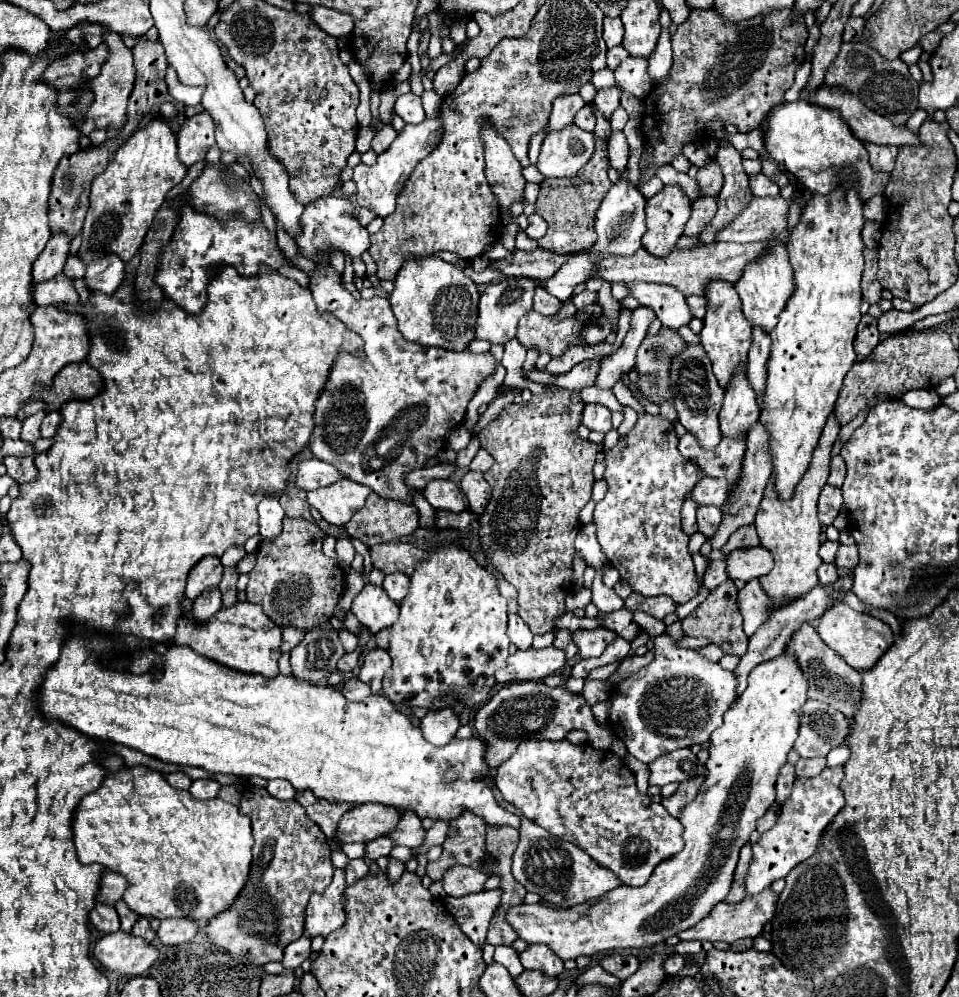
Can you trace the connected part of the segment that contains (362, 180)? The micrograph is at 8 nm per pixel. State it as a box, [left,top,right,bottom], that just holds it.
[353,117,443,217]

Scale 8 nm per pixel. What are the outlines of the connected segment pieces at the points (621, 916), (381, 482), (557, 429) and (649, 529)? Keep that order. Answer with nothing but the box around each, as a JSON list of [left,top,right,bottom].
[[507,653,809,959],[309,263,497,505],[479,385,603,635],[595,415,699,603]]

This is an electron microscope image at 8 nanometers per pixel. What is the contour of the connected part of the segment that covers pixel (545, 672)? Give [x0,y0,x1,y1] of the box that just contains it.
[495,647,565,683]

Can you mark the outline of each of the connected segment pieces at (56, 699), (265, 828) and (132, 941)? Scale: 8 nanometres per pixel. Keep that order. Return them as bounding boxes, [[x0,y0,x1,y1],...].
[[39,627,520,828],[205,787,333,965],[93,931,157,977]]

